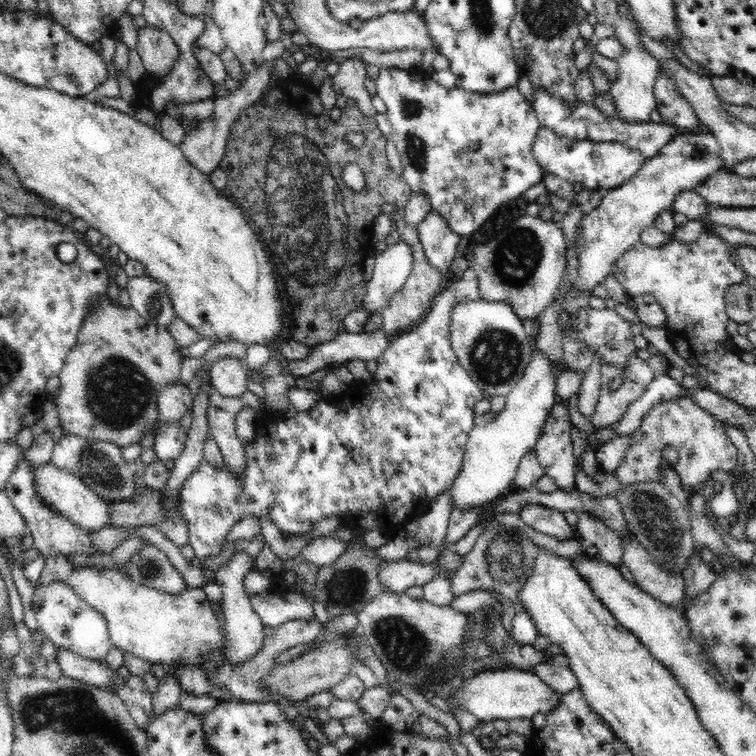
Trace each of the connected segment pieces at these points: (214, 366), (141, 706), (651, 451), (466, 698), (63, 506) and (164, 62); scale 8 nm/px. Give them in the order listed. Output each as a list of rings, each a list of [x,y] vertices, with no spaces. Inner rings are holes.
[[[223,357],[208,366],[213,387],[220,395],[230,399],[242,397],[246,392],[246,372],[248,367],[239,359]]]
[[[131,676],[120,688],[114,690],[125,702],[129,713],[140,730],[146,731],[152,716],[153,693],[148,691],[142,677]]]
[[[678,396],[668,402],[660,402],[646,412],[639,430],[632,436],[632,444],[628,446],[622,464],[613,474],[622,485],[634,486],[646,482],[661,484],[658,478],[662,468],[670,467],[679,475],[687,498],[692,491],[704,491],[710,472],[724,470],[731,473],[737,464],[737,447],[728,438],[723,425],[690,398]],[[668,445],[676,446],[679,452],[677,462],[670,465],[663,463],[661,455]]]
[[[498,668],[472,675],[462,682],[462,686],[448,698],[456,707],[467,709],[476,718],[489,724],[497,720],[531,718],[535,714],[546,714],[560,704],[560,693],[532,671]]]
[[[51,462],[38,466],[34,465],[32,475],[34,475],[34,489],[36,489],[36,493],[56,513],[68,517],[68,520],[72,521],[72,523],[89,530],[100,530],[108,524],[108,520],[110,520],[110,506],[114,502],[102,499],[83,480],[80,480],[80,477],[76,477],[71,472],[54,466]]]
[[[148,24],[138,31],[136,49],[146,72],[159,77],[170,74],[179,60],[179,48],[172,35]]]

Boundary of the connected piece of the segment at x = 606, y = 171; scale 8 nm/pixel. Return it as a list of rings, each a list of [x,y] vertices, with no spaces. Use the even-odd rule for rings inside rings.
[[[540,127],[531,146],[533,155],[542,167],[544,173],[567,180],[568,182],[582,182],[587,189],[609,190],[618,188],[628,182],[642,168],[647,161],[646,157],[636,149],[630,149],[628,145],[619,142],[596,142],[590,139],[570,140],[560,137],[547,129]]]

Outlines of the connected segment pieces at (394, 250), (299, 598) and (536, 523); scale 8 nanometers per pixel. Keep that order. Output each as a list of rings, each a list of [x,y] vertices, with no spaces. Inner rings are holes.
[[[403,240],[396,242],[384,252],[377,254],[373,276],[366,283],[362,307],[368,311],[382,311],[403,287],[414,265],[411,246]]]
[[[287,590],[276,596],[248,596],[248,599],[262,622],[272,628],[291,620],[315,617],[312,604],[300,592]]]
[[[528,503],[524,505],[517,514],[532,528],[557,540],[578,540],[575,530],[566,522],[564,513],[558,512],[542,505]]]

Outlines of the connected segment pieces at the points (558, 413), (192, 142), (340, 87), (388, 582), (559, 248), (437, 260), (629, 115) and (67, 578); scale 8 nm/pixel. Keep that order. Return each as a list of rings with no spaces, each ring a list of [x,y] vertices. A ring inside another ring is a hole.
[[[556,404],[534,448],[545,475],[552,478],[557,488],[564,492],[577,490],[574,481],[577,467],[570,439],[571,423],[567,404]]]
[[[268,61],[260,64],[257,72],[254,75],[248,75],[243,83],[230,95],[226,97],[213,98],[214,114],[208,119],[199,122],[195,129],[185,131],[182,142],[179,147],[182,149],[184,156],[196,166],[204,175],[210,175],[216,168],[218,168],[221,158],[224,156],[227,148],[228,136],[230,135],[231,126],[234,120],[238,118],[240,112],[255,104],[262,95],[264,88],[270,85],[270,74],[275,70],[274,62]]]
[[[348,58],[340,65],[338,74],[333,76],[334,92],[357,102],[357,107],[366,116],[376,116],[371,96],[365,87],[367,77],[366,61]]]
[[[410,557],[396,562],[385,561],[378,572],[382,590],[387,587],[398,595],[402,595],[411,586],[423,587],[432,578],[440,578],[440,576],[450,581],[453,574],[452,571],[440,567],[438,558],[430,564],[411,561]]]
[[[520,215],[508,228],[504,228],[496,238],[492,238],[486,244],[476,246],[474,260],[470,263],[468,273],[477,276],[482,300],[508,302],[512,306],[513,312],[516,312],[517,317],[523,323],[532,322],[533,318],[540,316],[545,308],[557,298],[557,293],[566,274],[567,250],[568,241],[562,233],[560,224],[554,223],[552,219],[543,220],[540,216]]]
[[[432,210],[416,227],[426,259],[433,268],[439,270],[442,278],[445,278],[456,256],[456,248],[461,236],[450,231],[446,219]]]
[[[620,3],[618,7],[618,18],[616,19],[615,37],[623,44],[623,53],[617,59],[618,74],[614,82],[611,83],[610,93],[614,97],[616,103],[616,116],[618,119],[626,123],[646,123],[649,122],[649,116],[652,110],[657,108],[657,102],[654,94],[654,83],[657,74],[661,72],[659,61],[650,55],[642,41],[640,34],[643,30],[639,27],[639,23],[634,21],[632,17],[633,11],[630,11],[629,4]]]
[[[49,555],[45,558],[45,563],[33,587],[41,584],[48,584],[59,580],[71,586],[76,594],[89,606],[93,606],[98,612],[104,615],[107,620],[109,639],[113,646],[122,652],[128,652],[134,656],[146,659],[152,664],[164,664],[166,667],[182,661],[184,666],[196,666],[201,663],[204,657],[218,649],[224,649],[225,654],[225,617],[223,614],[214,614],[211,609],[211,602],[202,587],[187,587],[178,596],[160,592],[155,588],[138,584],[130,579],[126,573],[122,573],[116,568],[94,568],[70,563],[66,555]]]

